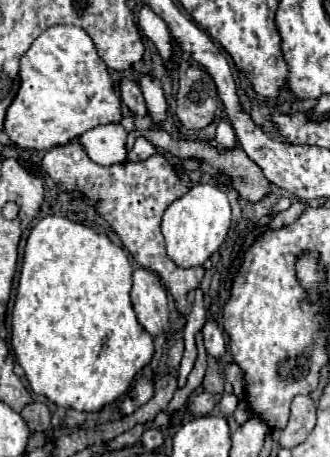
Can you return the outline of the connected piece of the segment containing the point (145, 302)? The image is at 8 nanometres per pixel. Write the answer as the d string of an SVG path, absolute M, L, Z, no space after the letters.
M138 268L134 270L132 284L132 302L138 316L138 322L152 334L158 336L168 326L168 298L166 290L152 270Z

